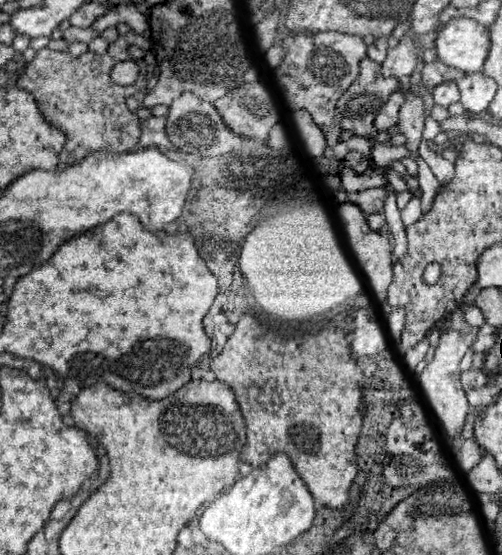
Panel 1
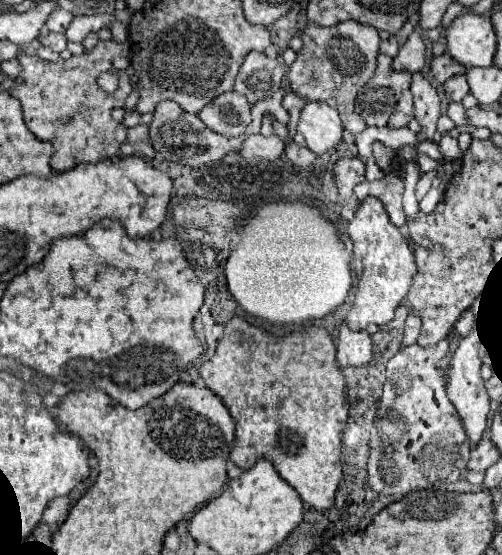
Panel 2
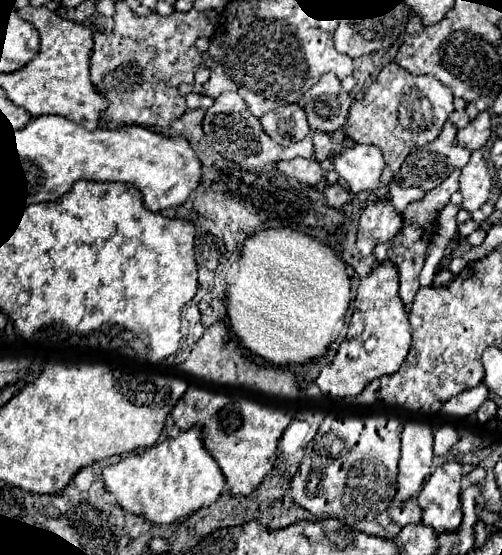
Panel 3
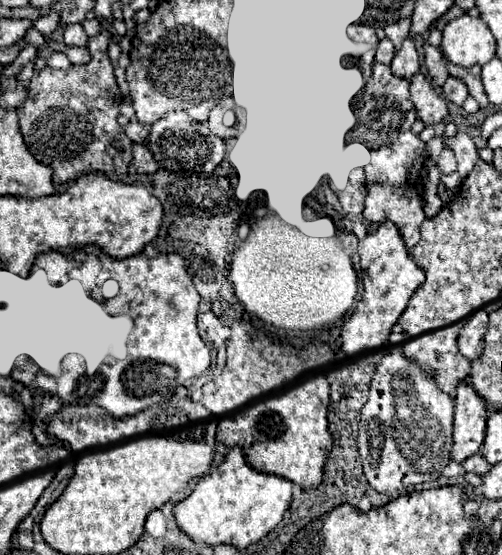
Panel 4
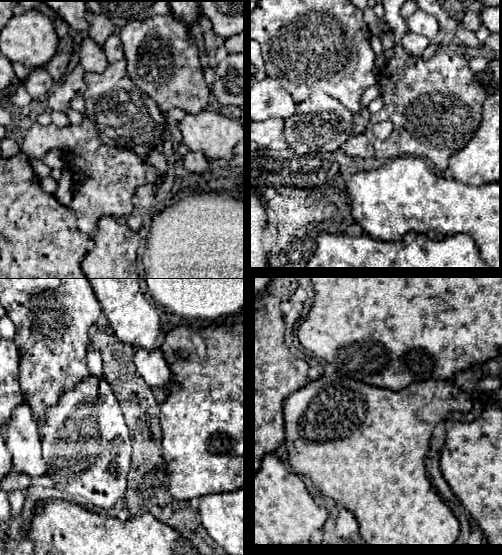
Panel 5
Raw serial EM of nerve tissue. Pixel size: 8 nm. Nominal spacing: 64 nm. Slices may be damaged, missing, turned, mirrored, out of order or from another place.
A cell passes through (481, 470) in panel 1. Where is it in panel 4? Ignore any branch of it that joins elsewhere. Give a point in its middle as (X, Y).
(497, 485)

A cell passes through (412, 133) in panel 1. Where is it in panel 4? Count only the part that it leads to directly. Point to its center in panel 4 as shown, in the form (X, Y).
(432, 108)

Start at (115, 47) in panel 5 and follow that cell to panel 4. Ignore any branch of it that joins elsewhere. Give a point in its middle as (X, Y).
(384, 55)

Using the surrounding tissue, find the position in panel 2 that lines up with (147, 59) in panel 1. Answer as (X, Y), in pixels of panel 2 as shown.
(127, 67)

